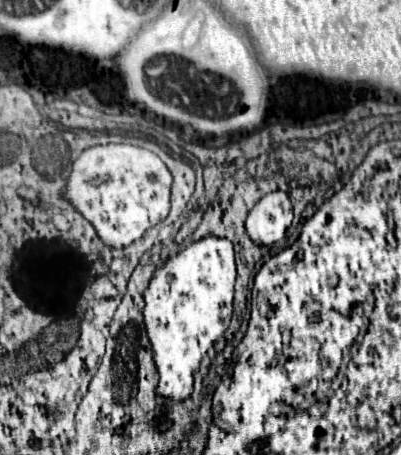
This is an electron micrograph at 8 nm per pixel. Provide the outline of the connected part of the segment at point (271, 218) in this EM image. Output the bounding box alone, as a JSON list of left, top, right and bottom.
[246,190,292,246]

